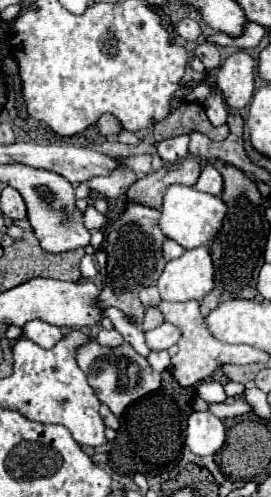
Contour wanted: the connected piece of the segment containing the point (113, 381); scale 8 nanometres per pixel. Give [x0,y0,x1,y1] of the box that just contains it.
[78,340,160,416]

